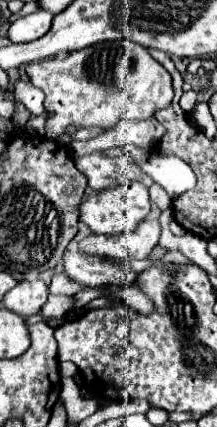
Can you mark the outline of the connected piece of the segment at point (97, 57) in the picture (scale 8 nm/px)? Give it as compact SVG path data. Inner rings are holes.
M115 40L115 42L99 42L83 50L67 52L43 62L33 62L29 66L29 78L33 86L41 88L45 92L45 110L47 110L47 122L45 122L45 136L51 140L57 140L67 126L81 126L81 128L103 128L111 130L115 124L121 120L147 120L151 118L157 110L169 108L173 102L173 80L169 72L159 64L147 48L131 42L131 40ZM131 60L131 70L127 76L127 82L123 84L121 78L117 76L117 62L129 62Z

